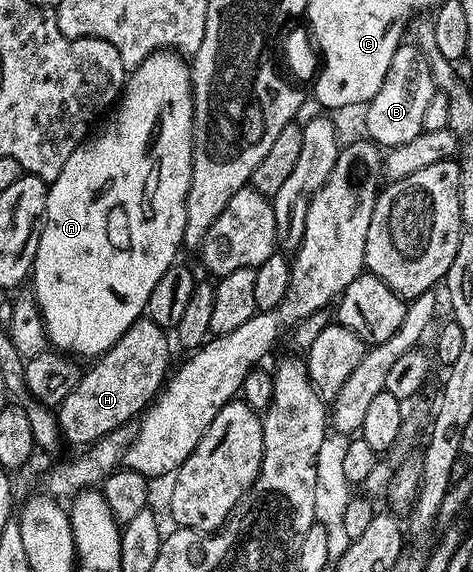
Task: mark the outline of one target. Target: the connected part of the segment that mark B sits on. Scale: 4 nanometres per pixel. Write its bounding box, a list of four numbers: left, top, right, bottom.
[364,42,437,149]

